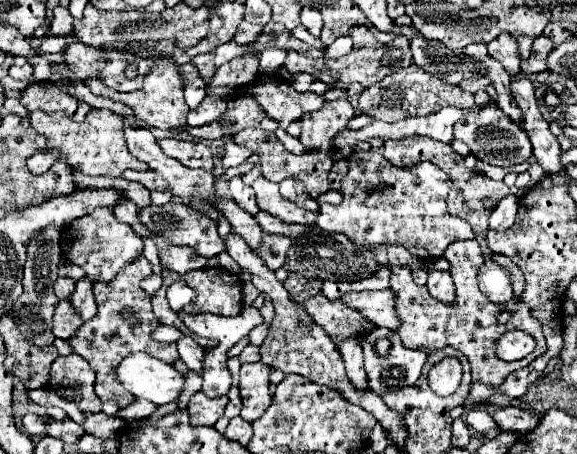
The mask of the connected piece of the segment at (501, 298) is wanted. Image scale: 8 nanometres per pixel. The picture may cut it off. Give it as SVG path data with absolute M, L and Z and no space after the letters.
M486 262L484 268L480 268L478 282L480 282L480 290L492 304L504 304L514 298L508 272L498 264Z

